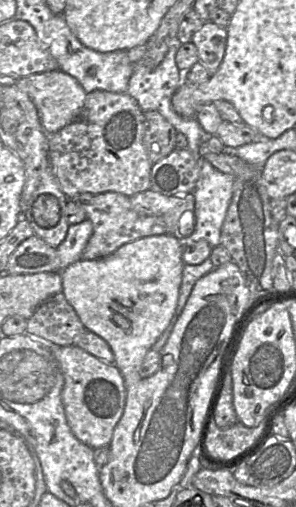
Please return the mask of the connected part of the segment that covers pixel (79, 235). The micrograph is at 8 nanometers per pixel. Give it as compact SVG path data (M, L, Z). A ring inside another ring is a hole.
M86 218L83 222L69 225L63 242L57 248L60 271L81 260L81 255L93 233L92 222Z

